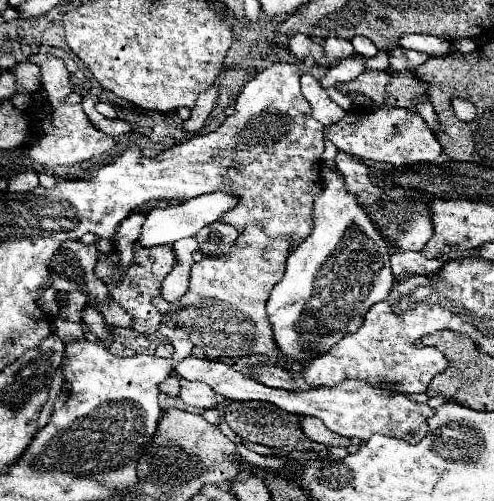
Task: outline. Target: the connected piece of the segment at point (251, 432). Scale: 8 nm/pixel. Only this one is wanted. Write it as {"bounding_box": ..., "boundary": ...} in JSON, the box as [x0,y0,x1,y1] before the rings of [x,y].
{"bounding_box":[223,402,328,460],"boundary":[[[231,402],[231,404],[225,406],[223,418],[229,424],[229,428],[237,436],[241,436],[243,440],[275,448],[273,456],[277,456],[277,458],[285,456],[285,454],[291,454],[291,452],[301,452],[301,448],[317,452],[318,460],[324,460],[327,457],[328,448],[325,448],[322,444],[317,444],[317,442],[305,440],[305,436],[301,432],[301,426],[299,426],[299,416],[297,414],[281,412],[273,404],[267,404],[267,402]]]}

